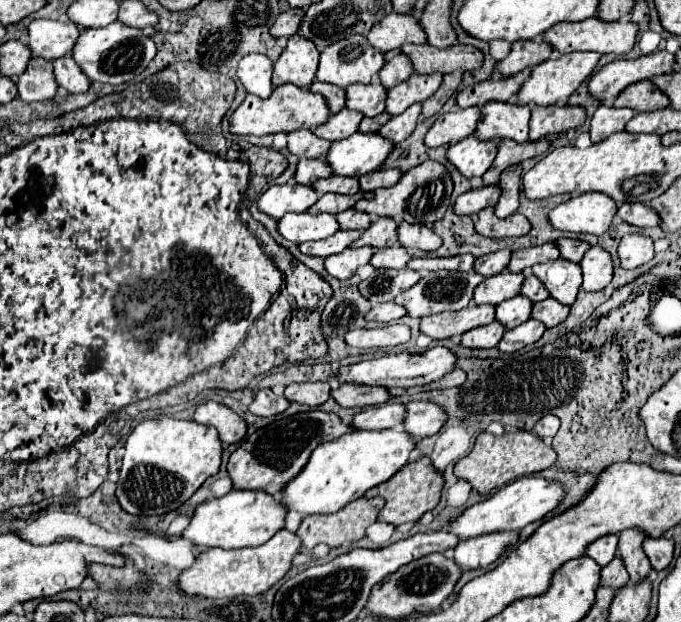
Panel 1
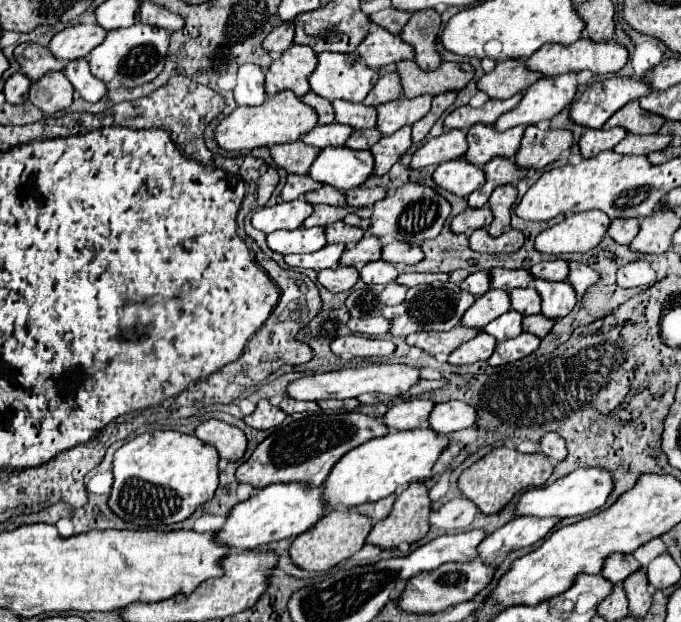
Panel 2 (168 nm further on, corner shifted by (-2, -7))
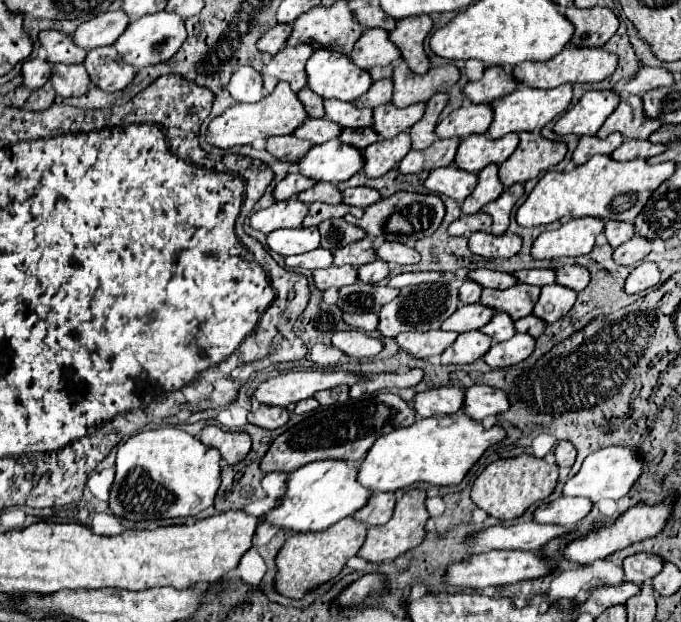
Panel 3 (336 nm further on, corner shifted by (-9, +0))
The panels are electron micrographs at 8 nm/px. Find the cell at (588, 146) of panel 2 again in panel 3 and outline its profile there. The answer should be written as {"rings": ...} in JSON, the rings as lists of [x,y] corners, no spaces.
{"rings":[[[612,133],[612,135],[606,137],[606,139],[598,139],[596,135],[594,135],[594,137],[592,137],[592,135],[584,135],[584,137],[580,137],[580,143],[578,143],[576,151],[572,153],[572,161],[574,161],[576,165],[582,165],[582,163],[586,163],[590,157],[594,157],[594,155],[598,155],[598,153],[608,155],[608,153],[612,153],[622,141],[624,141],[622,133]]]}

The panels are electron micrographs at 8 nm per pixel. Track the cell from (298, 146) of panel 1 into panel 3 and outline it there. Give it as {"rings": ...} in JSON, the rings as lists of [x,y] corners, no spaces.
{"rings":[[[294,133],[266,139],[266,149],[268,149],[268,153],[274,155],[276,159],[288,161],[288,163],[298,163],[298,161],[310,151],[310,147],[312,147],[310,141],[298,139]]]}

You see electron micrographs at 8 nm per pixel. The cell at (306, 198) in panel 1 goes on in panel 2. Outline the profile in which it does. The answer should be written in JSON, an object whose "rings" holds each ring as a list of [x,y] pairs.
{"rings":[[[291,200],[279,202],[275,206],[265,206],[251,216],[251,226],[271,234],[275,230],[295,230],[303,224],[303,220],[313,212],[313,206],[305,200]]]}

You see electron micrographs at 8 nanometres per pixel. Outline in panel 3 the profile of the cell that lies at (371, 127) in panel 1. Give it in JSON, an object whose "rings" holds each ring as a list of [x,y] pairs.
{"rings":[[[362,127],[362,129],[344,129],[340,135],[340,141],[356,147],[356,149],[366,149],[368,145],[380,141],[380,135],[372,127]]]}

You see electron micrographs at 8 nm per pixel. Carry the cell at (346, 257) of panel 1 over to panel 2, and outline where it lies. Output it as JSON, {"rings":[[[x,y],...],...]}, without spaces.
{"rings":[[[339,266],[339,268],[327,268],[317,274],[317,282],[327,288],[329,292],[345,292],[355,286],[359,280],[359,272],[351,266]]]}

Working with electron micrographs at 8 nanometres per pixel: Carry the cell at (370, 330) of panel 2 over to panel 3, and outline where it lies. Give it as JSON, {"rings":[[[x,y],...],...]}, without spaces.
{"rings":[[[344,313],[344,321],[348,327],[362,329],[362,331],[374,331],[378,327],[378,315],[376,313],[362,313],[362,315]]]}

